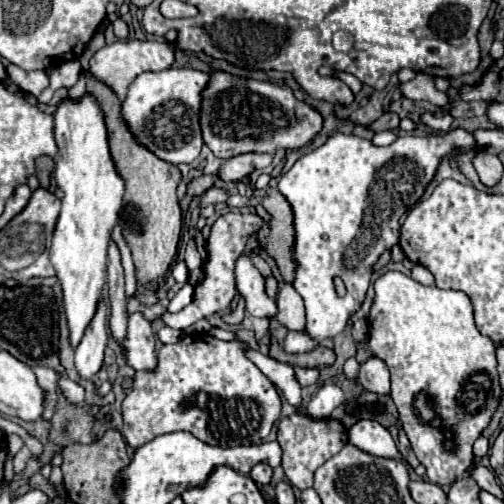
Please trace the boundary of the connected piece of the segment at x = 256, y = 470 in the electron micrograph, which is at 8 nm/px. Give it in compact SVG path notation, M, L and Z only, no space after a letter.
M260 462L260 464L256 464L256 466L250 470L250 476L252 476L252 480L254 480L256 484L264 486L264 484L268 484L270 478L272 478L272 468L266 466L264 462Z

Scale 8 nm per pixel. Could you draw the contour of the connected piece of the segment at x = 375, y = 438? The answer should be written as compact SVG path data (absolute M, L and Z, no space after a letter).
M360 420L348 430L348 440L362 452L380 456L380 458L400 458L400 452L390 436L390 432L374 422L374 420Z

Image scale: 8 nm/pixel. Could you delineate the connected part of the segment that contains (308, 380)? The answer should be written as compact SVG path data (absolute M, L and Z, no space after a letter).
M294 368L294 376L300 386L310 386L318 380L320 370L318 368Z

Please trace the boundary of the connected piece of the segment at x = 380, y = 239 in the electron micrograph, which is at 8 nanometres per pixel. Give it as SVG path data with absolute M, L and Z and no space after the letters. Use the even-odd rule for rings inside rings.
M462 128L450 130L448 134L434 134L434 136L408 134L408 136L396 138L386 148L378 148L370 140L364 140L360 136L336 132L320 148L298 158L296 164L286 174L282 174L282 178L278 182L278 190L288 200L294 212L296 278L294 278L292 286L302 296L304 306L306 306L304 332L288 330L288 334L282 342L282 348L288 354L310 352L316 346L320 346L320 340L332 338L346 328L350 316L356 312L356 300L364 302L374 262L378 260L378 256L384 250L398 244L402 216L424 194L426 184L436 174L440 158L444 154L454 154L454 150L460 150L460 148L476 150L472 134L468 134ZM334 278L342 278L342 282L346 286L344 296L336 296Z

